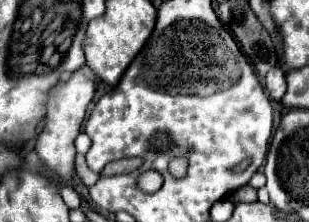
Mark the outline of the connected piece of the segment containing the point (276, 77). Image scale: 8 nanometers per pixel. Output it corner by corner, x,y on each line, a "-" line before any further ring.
279,66
269,70
269,74
265,78
265,86
267,86
267,92
269,92
269,96
273,100
279,102
283,98
285,90
287,90
287,84
285,84
285,74
283,74
283,70

